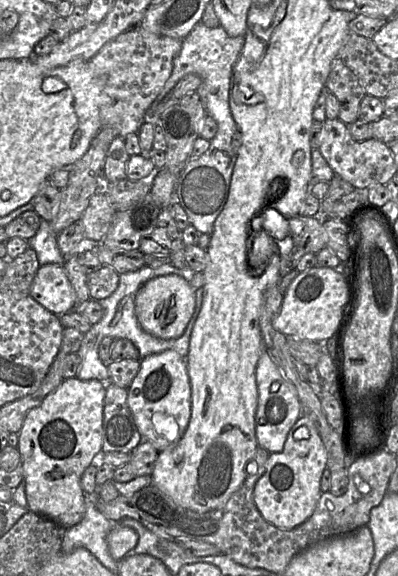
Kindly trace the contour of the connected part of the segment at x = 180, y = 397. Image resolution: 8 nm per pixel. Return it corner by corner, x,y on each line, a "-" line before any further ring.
174,350
141,359
140,370
127,390
127,404
144,440
151,442
158,452
176,445
191,418
191,384
186,359

